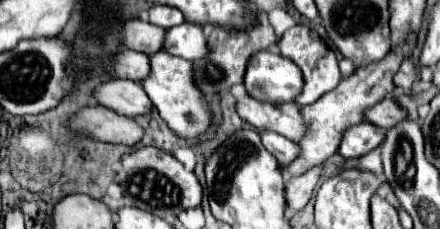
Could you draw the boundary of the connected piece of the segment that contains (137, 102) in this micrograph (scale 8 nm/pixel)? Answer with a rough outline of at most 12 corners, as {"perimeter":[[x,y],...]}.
{"perimeter":[[108,80],[92,96],[122,116],[152,110],[134,80]]}

